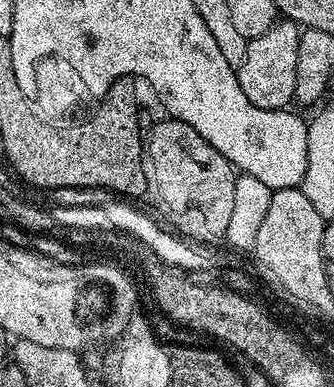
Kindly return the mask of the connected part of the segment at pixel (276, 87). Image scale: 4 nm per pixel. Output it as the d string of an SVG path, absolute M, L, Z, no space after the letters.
M279 20L272 28L268 28L268 32L247 41L244 64L236 69L240 88L244 88L244 96L248 96L256 108L280 110L294 102L299 33L297 22Z

